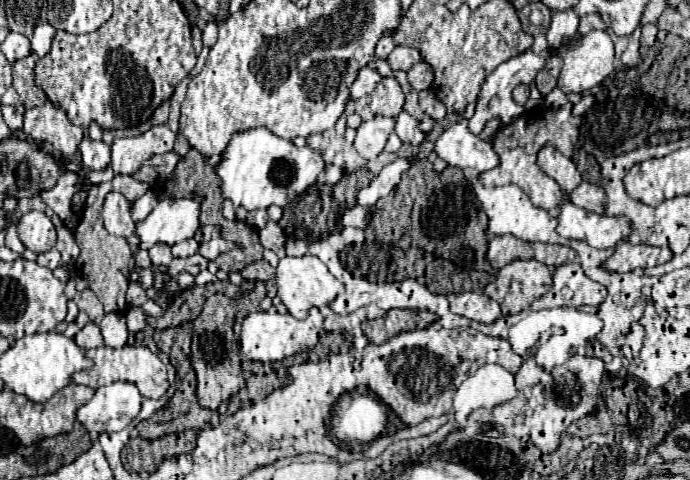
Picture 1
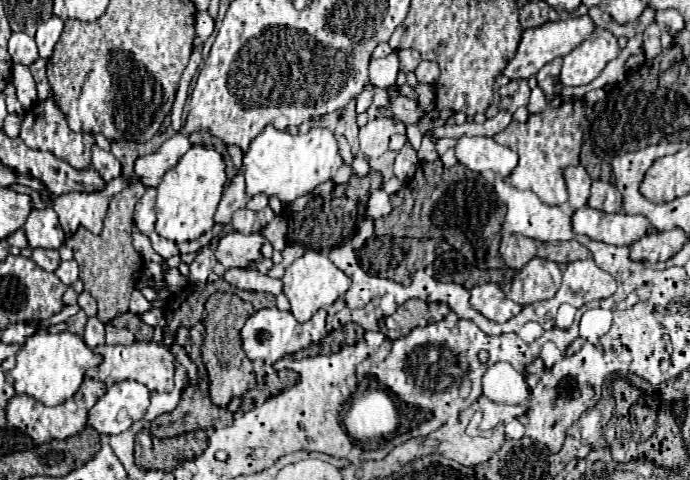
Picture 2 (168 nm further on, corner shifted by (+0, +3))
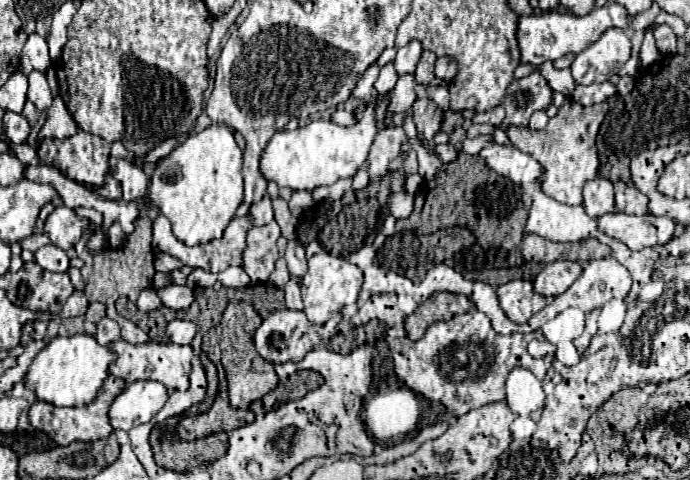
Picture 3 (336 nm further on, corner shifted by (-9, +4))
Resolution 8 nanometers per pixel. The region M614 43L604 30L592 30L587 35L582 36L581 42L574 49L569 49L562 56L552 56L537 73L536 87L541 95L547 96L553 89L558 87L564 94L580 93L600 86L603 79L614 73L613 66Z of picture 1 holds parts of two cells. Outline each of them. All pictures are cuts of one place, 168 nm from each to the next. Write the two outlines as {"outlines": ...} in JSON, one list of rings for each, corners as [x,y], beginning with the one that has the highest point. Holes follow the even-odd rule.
{"outlines":[[[[592,30],[582,36],[581,42],[574,49],[562,55],[562,69],[558,77],[558,87],[564,94],[580,93],[600,86],[603,79],[614,73],[614,43],[604,30]]],[[[552,56],[545,67],[537,73],[534,82],[537,85],[538,91],[541,92],[541,95],[547,96],[547,94],[551,93],[551,91],[556,88],[561,69],[562,56]]]]}

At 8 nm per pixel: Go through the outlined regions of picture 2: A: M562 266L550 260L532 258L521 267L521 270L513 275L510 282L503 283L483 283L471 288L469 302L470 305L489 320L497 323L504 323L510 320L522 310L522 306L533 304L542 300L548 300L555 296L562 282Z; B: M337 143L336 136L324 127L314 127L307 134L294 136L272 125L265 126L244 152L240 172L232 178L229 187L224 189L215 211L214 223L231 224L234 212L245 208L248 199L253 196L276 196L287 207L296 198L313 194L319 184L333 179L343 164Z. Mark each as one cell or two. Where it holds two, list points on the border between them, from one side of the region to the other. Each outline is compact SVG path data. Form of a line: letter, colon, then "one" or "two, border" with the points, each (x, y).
A: two, border (501, 285), (501, 290), (521, 307)
B: two, border (240, 171), (245, 182), (245, 195), (248, 198)

